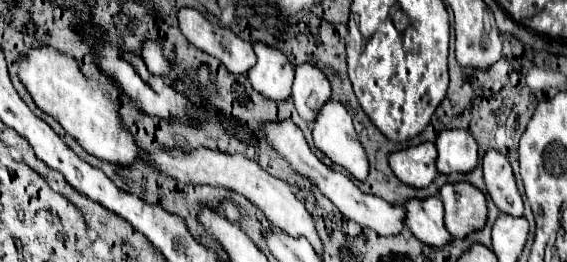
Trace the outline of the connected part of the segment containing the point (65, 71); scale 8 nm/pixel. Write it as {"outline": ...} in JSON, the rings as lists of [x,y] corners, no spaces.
{"outline":[[[43,45],[41,49],[29,51],[23,57],[19,77],[37,107],[57,119],[61,127],[73,135],[87,153],[117,165],[133,165],[137,157],[141,157],[133,137],[121,129],[123,121],[119,119],[111,97],[101,89],[97,81],[83,77],[77,61],[71,55],[65,55],[51,45]]]}

